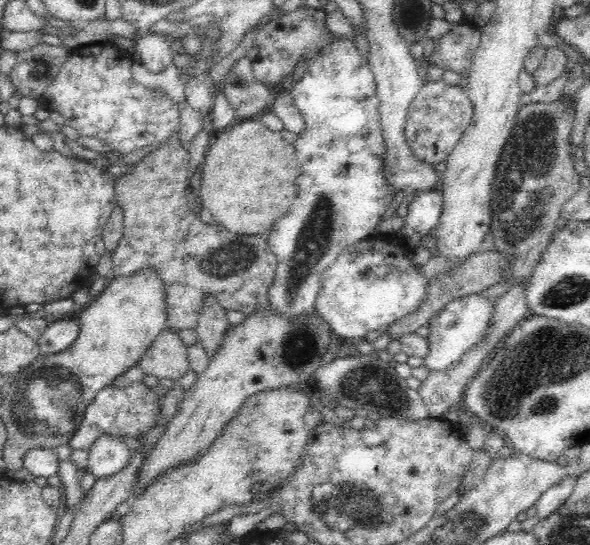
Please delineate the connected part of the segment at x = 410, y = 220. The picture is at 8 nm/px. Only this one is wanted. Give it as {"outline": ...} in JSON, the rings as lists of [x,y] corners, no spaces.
{"outline":[[[439,189],[432,192],[420,191],[408,207],[405,222],[414,228],[421,238],[426,239],[436,228],[442,207],[443,195]]]}

